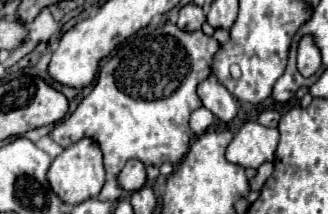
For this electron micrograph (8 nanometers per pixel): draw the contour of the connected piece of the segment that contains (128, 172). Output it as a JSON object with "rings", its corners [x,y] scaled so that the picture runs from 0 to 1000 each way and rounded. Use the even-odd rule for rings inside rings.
{"rings":[[[396,748],[360,813],[360,850],[384,897],[415,897],[445,860],[445,776],[427,748]]]}

